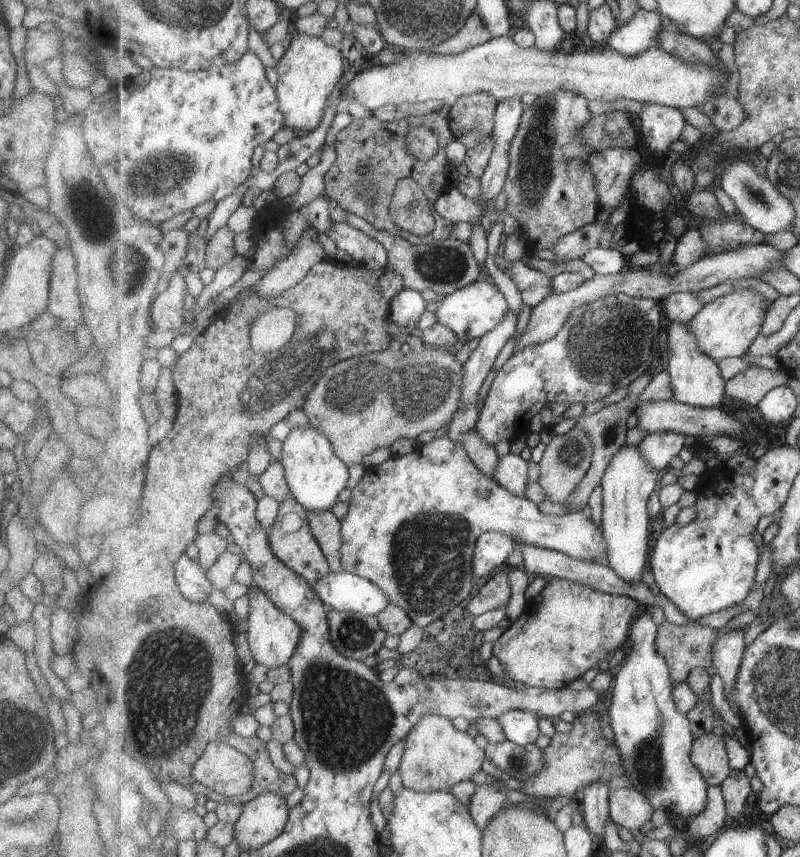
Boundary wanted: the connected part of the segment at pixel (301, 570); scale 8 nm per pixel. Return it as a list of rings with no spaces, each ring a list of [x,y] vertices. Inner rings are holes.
[[[282,497],[277,523],[268,531],[268,540],[275,556],[293,572],[304,577],[311,585],[330,572],[330,564],[324,556],[308,522],[308,510],[296,499]]]

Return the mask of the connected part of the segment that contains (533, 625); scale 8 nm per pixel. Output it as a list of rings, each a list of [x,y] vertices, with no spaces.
[[[551,578],[538,596],[529,601],[523,615],[496,640],[493,655],[501,662],[505,675],[526,687],[558,690],[567,687],[601,660],[609,662],[611,654],[630,638],[633,622],[645,607],[627,596],[609,595],[582,583]]]

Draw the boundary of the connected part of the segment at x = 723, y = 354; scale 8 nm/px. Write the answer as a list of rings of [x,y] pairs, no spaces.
[[[750,283],[747,288],[738,289],[728,296],[708,303],[688,324],[696,337],[700,350],[719,362],[733,357],[743,357],[761,335],[760,329],[771,302],[758,294]]]

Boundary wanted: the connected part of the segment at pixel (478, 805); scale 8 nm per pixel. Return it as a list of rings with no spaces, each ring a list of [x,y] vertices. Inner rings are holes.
[[[476,786],[476,792],[469,804],[473,821],[485,831],[489,824],[500,814],[508,804],[507,794],[495,786]]]

